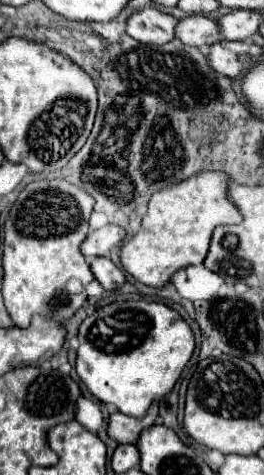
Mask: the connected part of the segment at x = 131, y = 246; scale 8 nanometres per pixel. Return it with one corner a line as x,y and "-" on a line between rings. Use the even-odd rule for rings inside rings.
214,171
192,175
184,183
170,185
152,195
148,215
142,219
138,233
120,247
120,261
138,283
164,287
172,275
188,265
200,265
208,251
208,241
216,225
240,223
240,211
228,201
228,177

